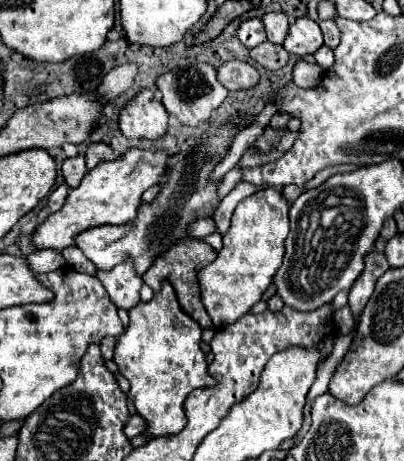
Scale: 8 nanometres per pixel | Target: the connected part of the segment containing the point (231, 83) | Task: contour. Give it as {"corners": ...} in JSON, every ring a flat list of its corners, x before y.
{"corners":[[231,60,219,66,217,80,227,90,245,90,245,88,253,88,259,82,259,72,249,62]]}

